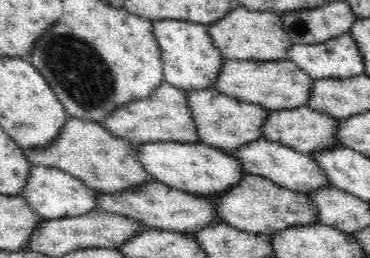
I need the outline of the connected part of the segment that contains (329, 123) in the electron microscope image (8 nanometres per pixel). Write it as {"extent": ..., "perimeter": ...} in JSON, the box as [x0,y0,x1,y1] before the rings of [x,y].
{"extent":[261,106,342,155],"perimeter":[[[300,106],[296,109],[270,110],[261,137],[310,155],[316,151],[342,148],[335,139],[335,136],[338,135],[338,123],[340,123],[340,119],[312,110],[308,106]]]}

